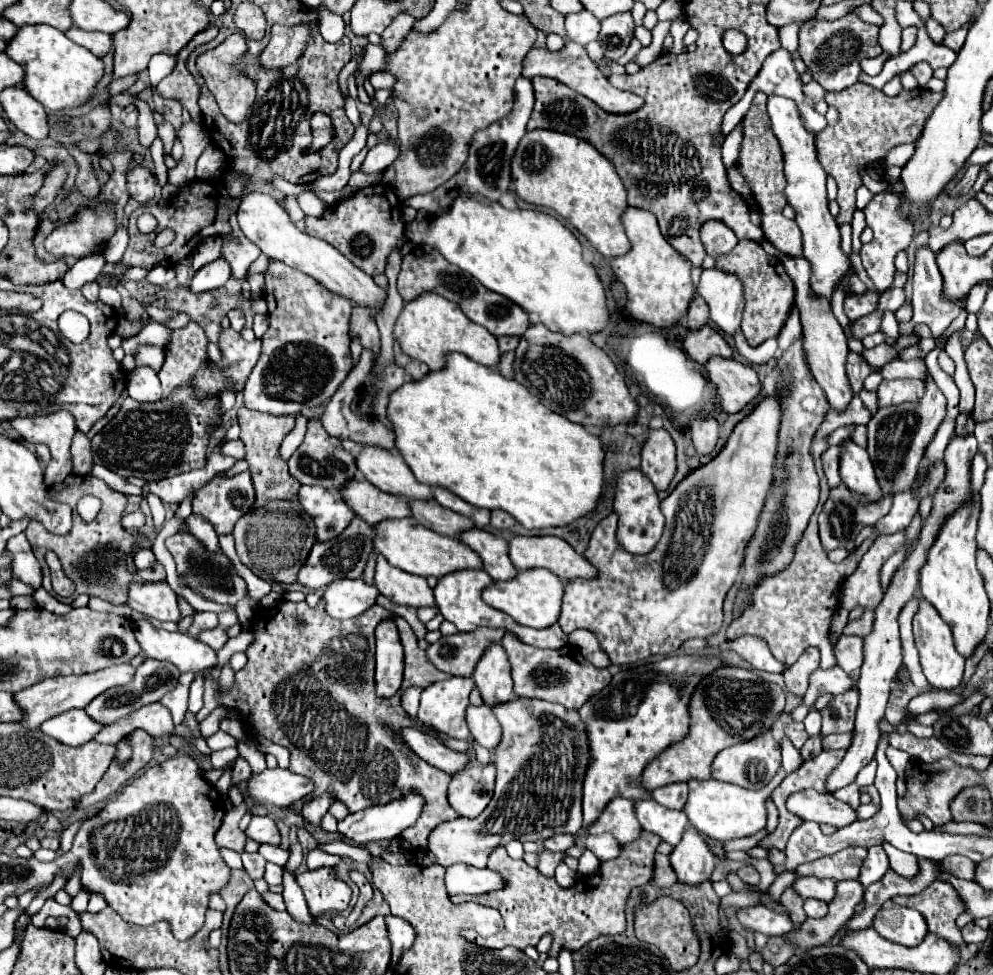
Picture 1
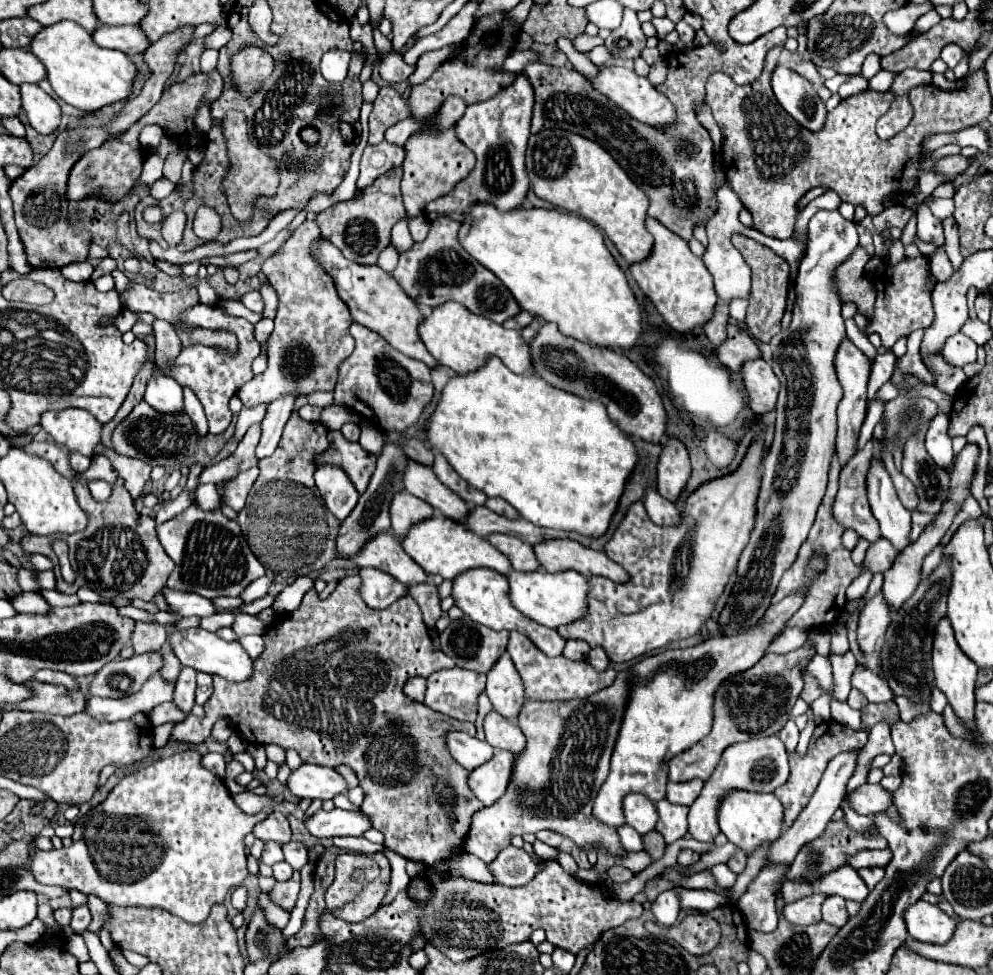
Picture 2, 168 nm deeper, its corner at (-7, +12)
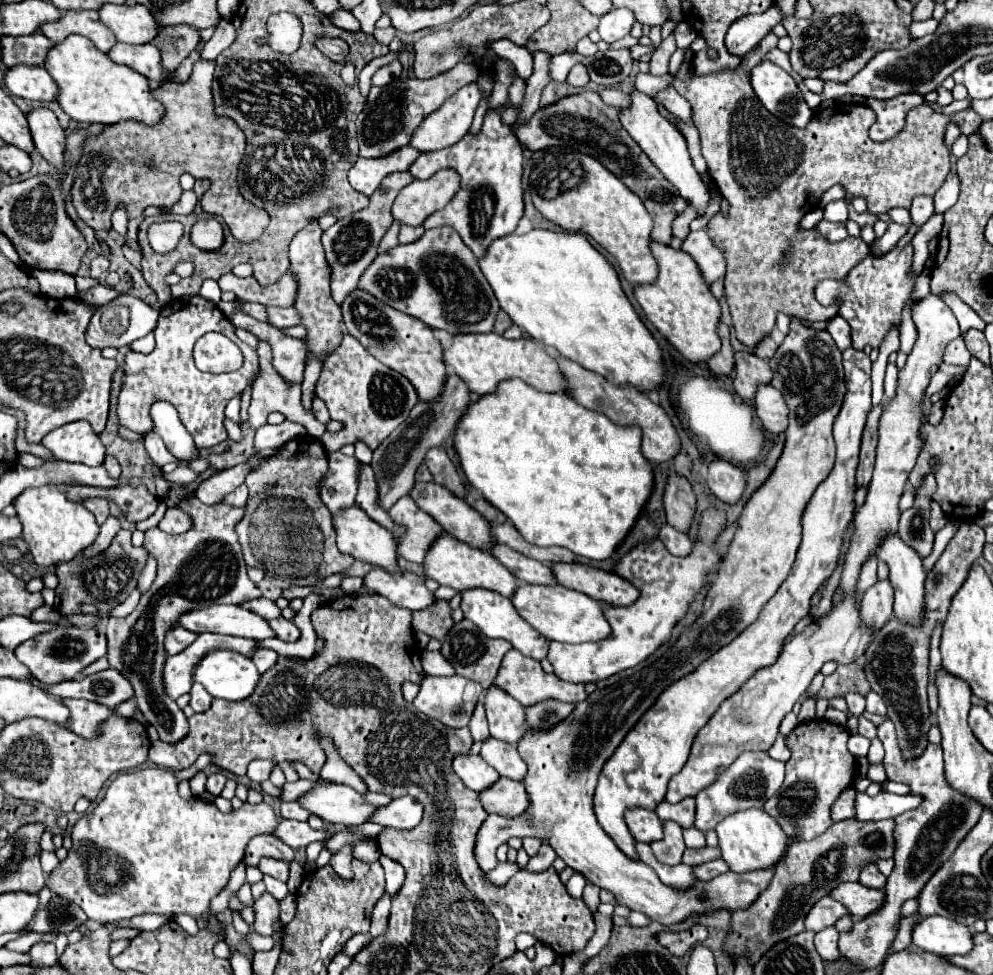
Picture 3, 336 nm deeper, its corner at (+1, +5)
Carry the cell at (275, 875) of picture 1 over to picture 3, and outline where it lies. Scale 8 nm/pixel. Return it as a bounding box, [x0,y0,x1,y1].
[263,877,287,899]

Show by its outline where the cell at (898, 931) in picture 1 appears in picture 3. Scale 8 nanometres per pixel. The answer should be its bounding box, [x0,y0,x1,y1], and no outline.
[913,917,973,955]

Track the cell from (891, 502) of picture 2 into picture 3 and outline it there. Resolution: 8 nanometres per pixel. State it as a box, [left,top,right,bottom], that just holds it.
[877,533,925,625]

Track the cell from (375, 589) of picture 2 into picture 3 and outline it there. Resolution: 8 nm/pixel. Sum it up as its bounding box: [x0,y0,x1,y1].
[363,567,435,611]

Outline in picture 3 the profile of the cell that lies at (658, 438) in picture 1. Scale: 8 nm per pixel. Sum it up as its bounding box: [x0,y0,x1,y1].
[663,475,695,531]

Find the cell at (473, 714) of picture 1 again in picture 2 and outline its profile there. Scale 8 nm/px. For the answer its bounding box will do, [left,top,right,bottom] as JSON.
[485,712,525,754]

